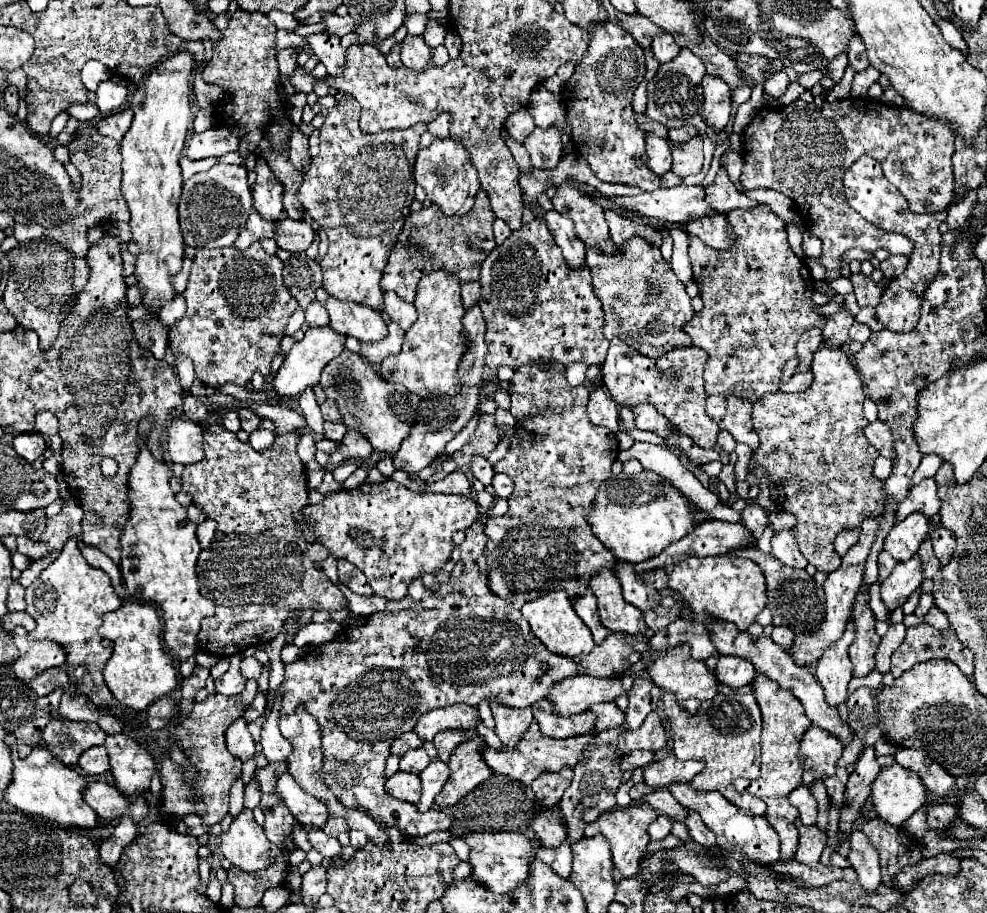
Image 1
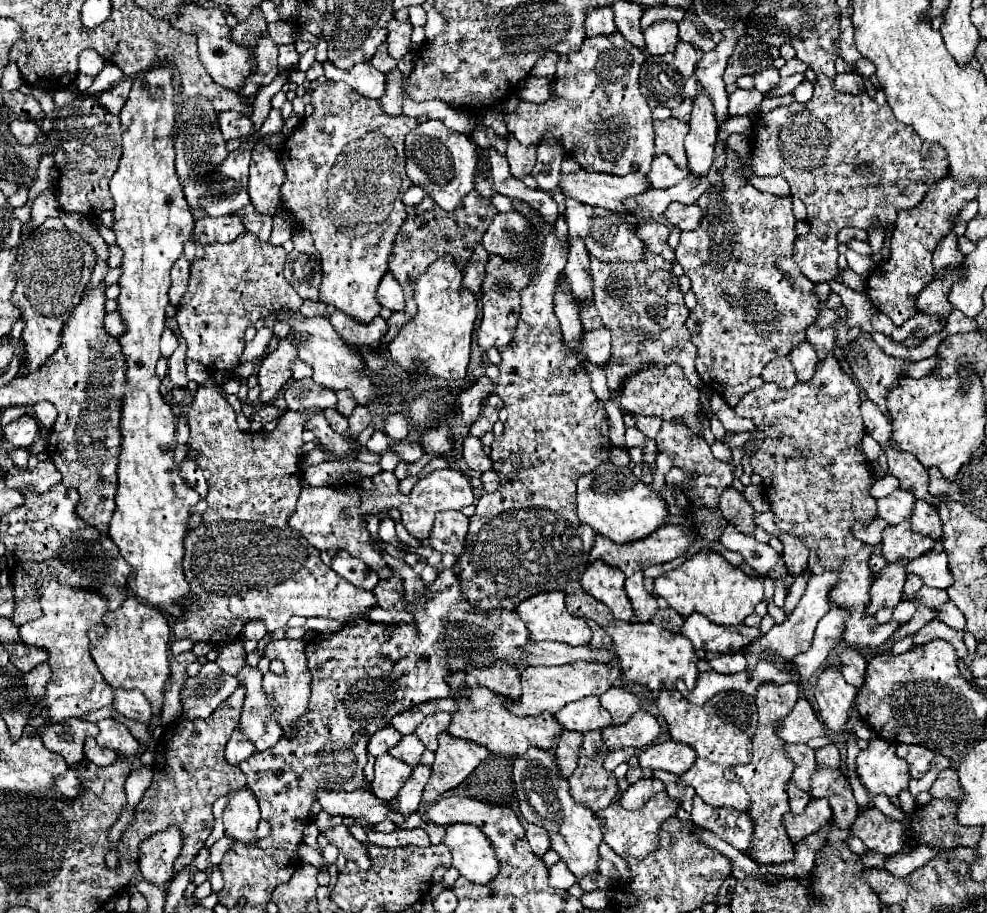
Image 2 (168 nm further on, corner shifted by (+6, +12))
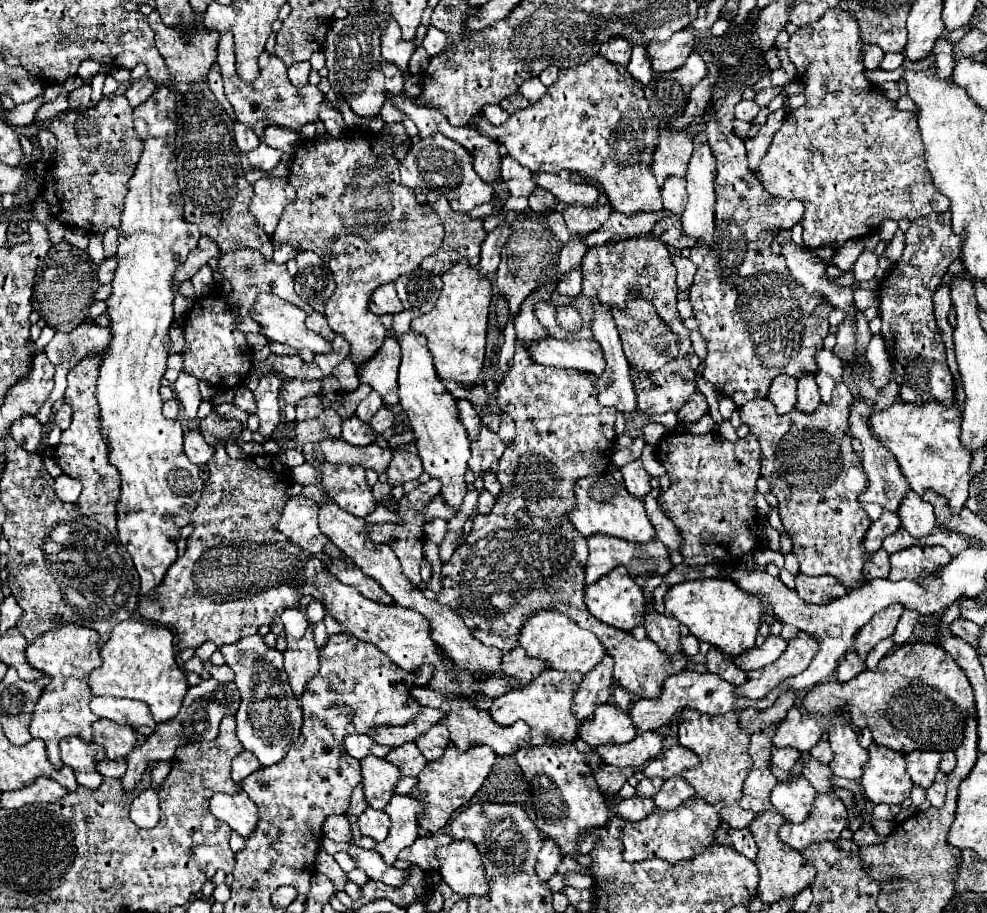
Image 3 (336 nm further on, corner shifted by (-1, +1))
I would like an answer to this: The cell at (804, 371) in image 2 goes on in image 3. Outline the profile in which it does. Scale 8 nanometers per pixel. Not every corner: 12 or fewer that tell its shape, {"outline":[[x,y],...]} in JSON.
{"outline":[[811,373],[799,379],[797,405],[811,413],[821,403],[817,383]]}

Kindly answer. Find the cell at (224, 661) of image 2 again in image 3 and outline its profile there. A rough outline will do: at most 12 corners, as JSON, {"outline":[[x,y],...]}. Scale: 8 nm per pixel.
{"outline":[[229,665],[215,667],[211,677],[229,683],[233,681],[235,673]]}

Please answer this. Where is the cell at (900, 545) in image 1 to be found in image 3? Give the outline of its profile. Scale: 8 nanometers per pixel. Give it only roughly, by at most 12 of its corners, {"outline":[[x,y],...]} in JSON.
{"outline":[[945,547],[891,553],[891,581],[927,577],[951,561]]}

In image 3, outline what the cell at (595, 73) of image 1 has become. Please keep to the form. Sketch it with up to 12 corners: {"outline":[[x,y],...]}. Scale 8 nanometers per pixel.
{"outline":[[595,55],[495,127],[533,173],[569,169],[615,211],[663,209],[659,119]]}

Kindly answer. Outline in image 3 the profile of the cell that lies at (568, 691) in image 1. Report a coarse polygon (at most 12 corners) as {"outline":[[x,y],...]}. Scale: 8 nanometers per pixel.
{"outline":[[543,671],[497,697],[495,723],[523,719],[533,745],[575,741],[583,675]]}

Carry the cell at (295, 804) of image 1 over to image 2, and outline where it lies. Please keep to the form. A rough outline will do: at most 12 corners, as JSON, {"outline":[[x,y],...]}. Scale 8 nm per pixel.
{"outline":[[320,790],[328,814],[378,824],[390,808],[368,790]]}

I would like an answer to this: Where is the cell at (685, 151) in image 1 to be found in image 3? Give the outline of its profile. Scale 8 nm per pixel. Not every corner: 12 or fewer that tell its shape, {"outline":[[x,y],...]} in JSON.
{"outline":[[659,131],[653,175],[685,177],[693,147],[687,131]]}

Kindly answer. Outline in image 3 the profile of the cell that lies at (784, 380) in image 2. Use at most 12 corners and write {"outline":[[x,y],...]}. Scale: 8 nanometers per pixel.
{"outline":[[775,377],[767,399],[779,413],[793,411],[797,379]]}

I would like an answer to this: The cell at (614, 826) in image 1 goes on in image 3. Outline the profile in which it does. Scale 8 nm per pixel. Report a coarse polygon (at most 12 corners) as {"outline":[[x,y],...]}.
{"outline":[[701,797],[623,827],[623,859],[693,859],[719,807]]}

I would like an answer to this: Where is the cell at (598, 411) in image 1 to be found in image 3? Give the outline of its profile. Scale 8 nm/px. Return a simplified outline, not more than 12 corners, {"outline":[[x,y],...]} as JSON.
{"outline":[[641,459],[621,467],[623,483],[635,497],[651,491]]}

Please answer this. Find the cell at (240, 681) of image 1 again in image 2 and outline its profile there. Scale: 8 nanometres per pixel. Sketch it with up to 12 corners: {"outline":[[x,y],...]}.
{"outline":[[206,662],[180,690],[182,718],[208,718],[238,688]]}

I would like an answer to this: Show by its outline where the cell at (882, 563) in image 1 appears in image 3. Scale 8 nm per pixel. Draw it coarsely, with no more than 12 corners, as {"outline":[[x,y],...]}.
{"outline":[[873,553],[865,567],[865,577],[885,579],[889,575],[889,553]]}

